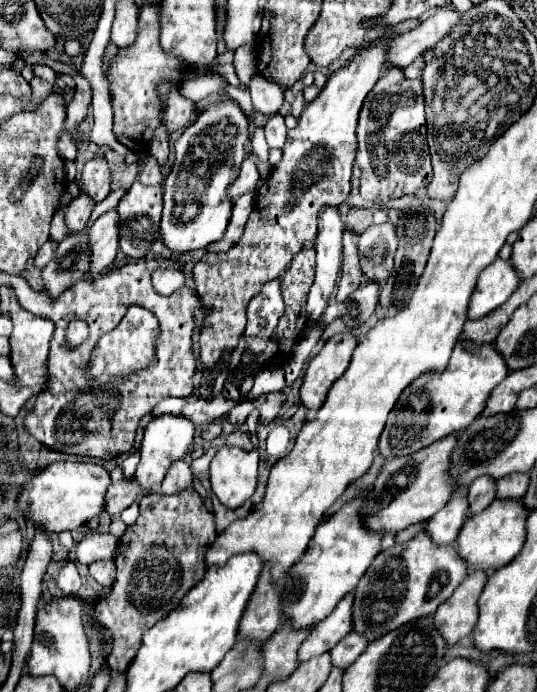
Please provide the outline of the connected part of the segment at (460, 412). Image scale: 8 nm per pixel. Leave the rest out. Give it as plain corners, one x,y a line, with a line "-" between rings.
459,340
453,348
451,360
443,372
427,372
413,380
411,386
403,390
395,408
391,410
385,430
381,432
379,452
385,458
407,456
419,448
425,448
443,436
461,432
467,428
485,408
491,392
509,374
503,354
493,342
475,344
471,340

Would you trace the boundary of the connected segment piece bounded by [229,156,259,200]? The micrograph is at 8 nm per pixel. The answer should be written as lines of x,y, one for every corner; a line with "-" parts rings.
247,158
243,164
241,164
241,174
239,178
233,182
233,186
229,188
229,194
233,200
237,200
241,194
249,192
255,188
259,180
259,172
257,172
257,158

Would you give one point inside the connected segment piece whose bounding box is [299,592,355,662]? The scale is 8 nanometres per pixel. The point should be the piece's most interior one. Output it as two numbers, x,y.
330,630

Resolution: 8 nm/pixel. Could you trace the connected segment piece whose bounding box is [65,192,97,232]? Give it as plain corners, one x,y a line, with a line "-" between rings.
81,192
79,198
75,198
69,204
69,212
67,212
65,220
67,220
67,226
69,226
71,232
79,232
79,228
85,228
95,204
97,202
91,200
91,196
87,192

